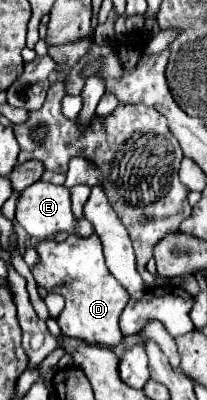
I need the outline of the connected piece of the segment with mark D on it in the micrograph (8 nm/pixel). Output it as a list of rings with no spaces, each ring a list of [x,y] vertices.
[[[93,232],[87,238],[69,234],[63,242],[41,240],[37,244],[37,254],[39,262],[31,268],[37,286],[65,298],[65,308],[57,318],[61,332],[87,344],[117,346],[123,340],[119,316],[129,302],[129,292],[107,270],[99,236]]]

